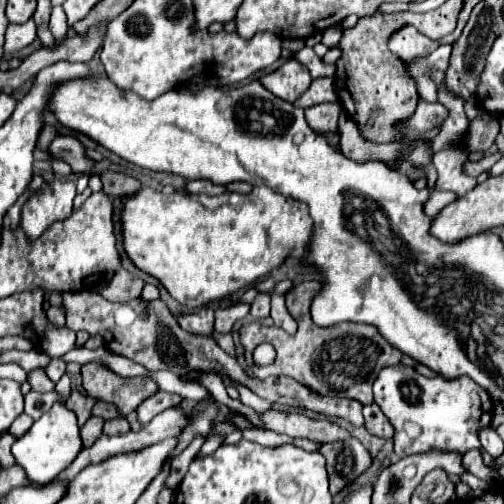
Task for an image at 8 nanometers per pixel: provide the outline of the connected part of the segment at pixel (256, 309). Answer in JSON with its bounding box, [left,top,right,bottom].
[251,293,269,319]

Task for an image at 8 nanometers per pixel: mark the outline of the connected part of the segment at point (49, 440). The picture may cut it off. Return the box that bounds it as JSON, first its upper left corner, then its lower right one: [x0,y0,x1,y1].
[13,403,83,485]

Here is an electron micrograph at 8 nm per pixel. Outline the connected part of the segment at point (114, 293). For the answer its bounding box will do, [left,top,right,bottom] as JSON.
[101,269,143,301]

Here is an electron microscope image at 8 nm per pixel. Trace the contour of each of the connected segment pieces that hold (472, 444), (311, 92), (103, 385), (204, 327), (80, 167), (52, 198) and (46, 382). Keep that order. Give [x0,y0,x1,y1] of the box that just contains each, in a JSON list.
[[373,365,493,457],[293,77,337,109],[81,363,157,415],[179,309,215,337],[49,135,95,173],[21,179,75,241],[27,369,55,393]]

